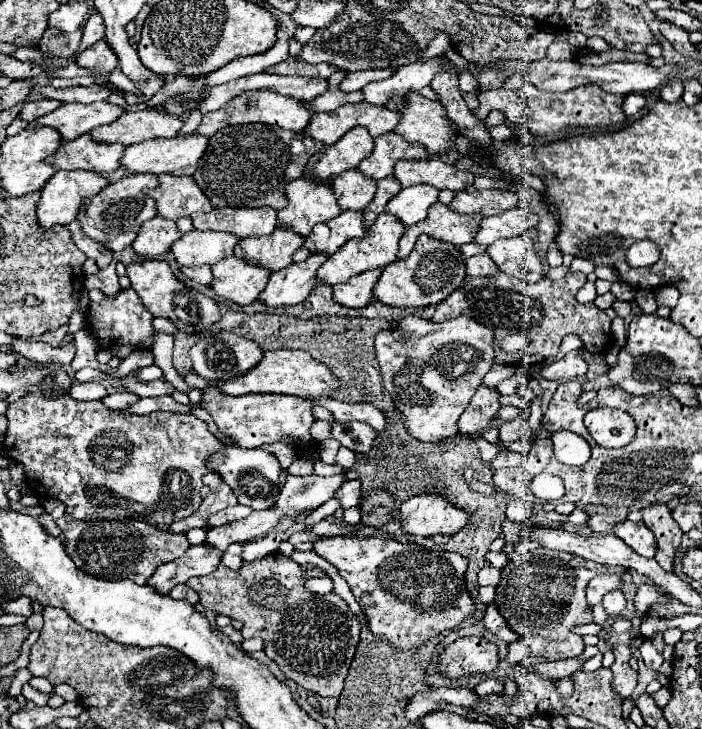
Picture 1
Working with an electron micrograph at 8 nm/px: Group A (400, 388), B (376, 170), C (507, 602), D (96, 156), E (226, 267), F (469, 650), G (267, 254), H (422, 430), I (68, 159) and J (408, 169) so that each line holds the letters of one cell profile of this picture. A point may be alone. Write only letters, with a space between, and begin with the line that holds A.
A H
B
C
D I
E
F
G
J

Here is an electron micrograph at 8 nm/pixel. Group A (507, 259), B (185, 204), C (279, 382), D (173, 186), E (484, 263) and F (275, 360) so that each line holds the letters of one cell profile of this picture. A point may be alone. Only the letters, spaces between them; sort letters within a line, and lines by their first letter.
A
B D
C F
E

